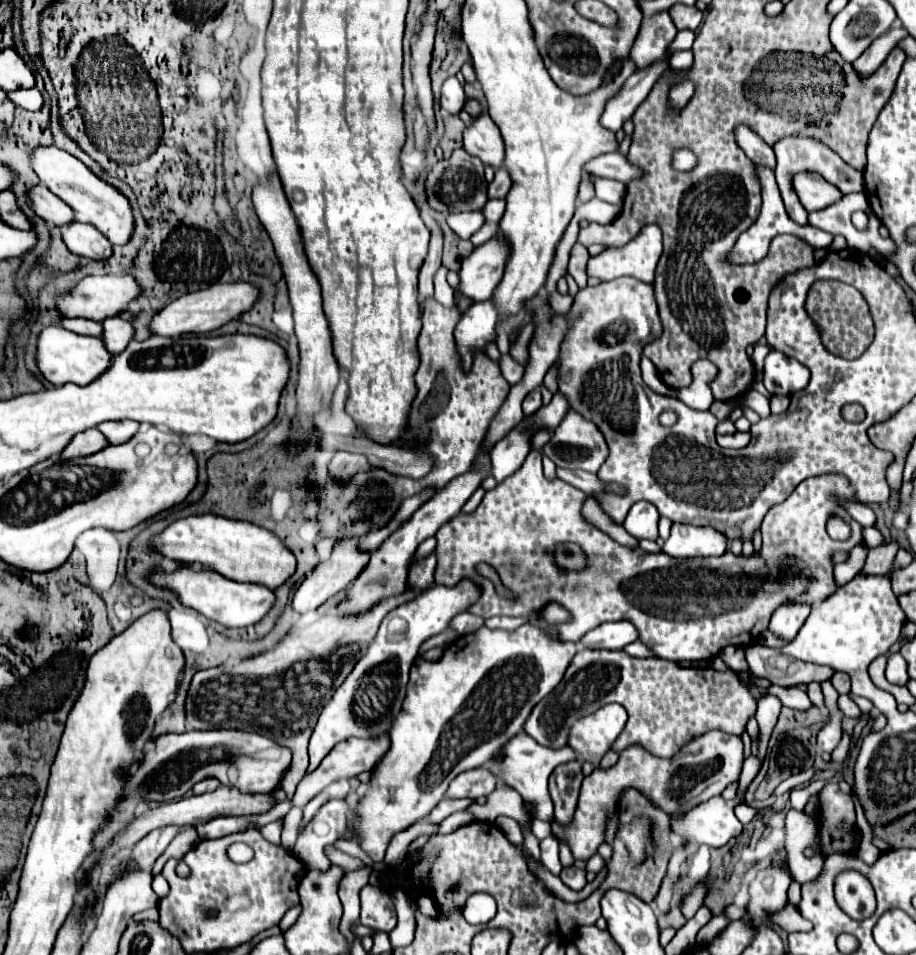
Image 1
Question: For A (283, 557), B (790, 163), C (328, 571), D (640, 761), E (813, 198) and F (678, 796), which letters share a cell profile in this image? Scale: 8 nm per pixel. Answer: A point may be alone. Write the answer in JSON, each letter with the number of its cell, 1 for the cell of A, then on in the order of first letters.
{"A":1,"B":2,"C":3,"D":4,"E":5,"F":4}

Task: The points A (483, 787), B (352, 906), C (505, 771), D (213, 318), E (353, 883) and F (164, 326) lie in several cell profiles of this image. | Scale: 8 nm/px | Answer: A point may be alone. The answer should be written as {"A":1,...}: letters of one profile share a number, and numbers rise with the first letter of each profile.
{"A":1,"B":2,"C":3,"D":4,"E":2,"F":4}

